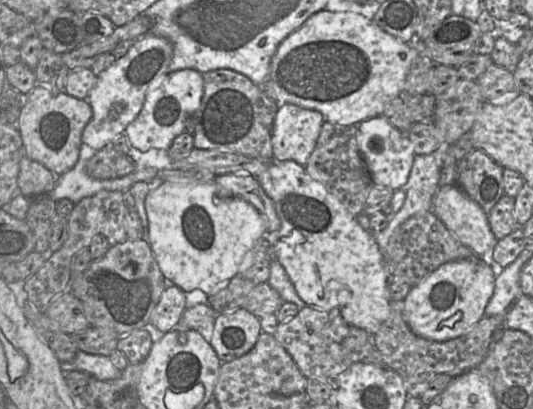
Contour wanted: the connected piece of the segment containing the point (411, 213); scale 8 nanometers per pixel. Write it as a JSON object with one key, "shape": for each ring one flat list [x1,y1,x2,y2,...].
{"shape":[[432,154,415,155,408,181,402,188,405,201,402,208,394,214,388,225,374,236,381,253,388,277,388,245,397,229,408,219,432,210,433,198,439,188,441,168]]}

